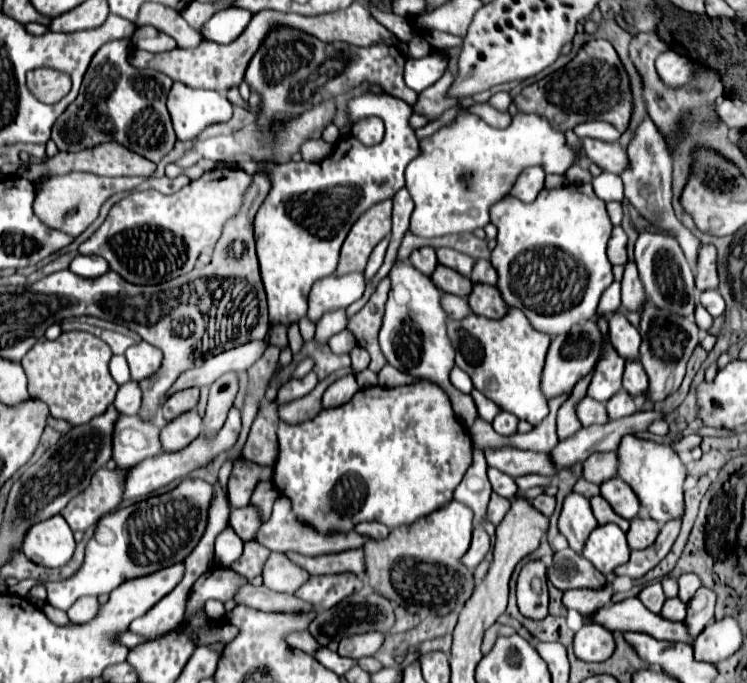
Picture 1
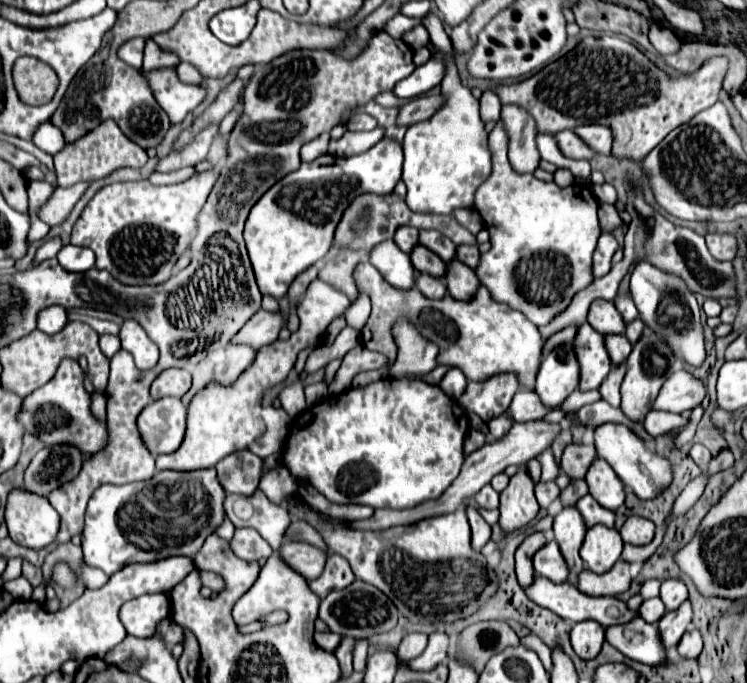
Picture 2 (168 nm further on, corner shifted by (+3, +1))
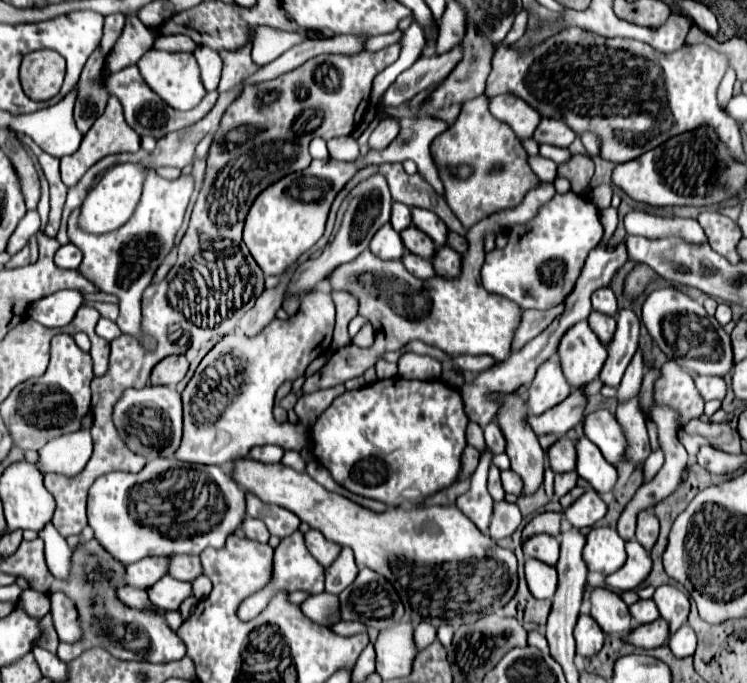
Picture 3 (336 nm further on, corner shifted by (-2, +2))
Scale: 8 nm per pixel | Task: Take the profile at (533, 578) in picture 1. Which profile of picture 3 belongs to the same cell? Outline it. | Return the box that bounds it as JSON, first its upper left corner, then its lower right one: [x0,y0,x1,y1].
[523,513,559,539]

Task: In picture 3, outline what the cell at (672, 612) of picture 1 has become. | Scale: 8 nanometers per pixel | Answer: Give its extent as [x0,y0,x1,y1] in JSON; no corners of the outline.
[629,599,659,625]

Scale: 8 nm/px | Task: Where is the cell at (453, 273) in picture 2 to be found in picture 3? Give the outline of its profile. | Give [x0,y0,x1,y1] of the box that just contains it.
[433,245,461,279]

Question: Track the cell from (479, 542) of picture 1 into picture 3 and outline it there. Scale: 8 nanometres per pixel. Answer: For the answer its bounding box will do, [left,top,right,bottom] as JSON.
[457,447,493,535]

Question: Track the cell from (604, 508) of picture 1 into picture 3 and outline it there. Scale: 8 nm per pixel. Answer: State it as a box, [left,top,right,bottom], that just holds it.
[565,489,607,527]

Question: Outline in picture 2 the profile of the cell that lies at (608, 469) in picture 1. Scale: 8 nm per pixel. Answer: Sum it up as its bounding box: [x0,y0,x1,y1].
[560,444,596,478]

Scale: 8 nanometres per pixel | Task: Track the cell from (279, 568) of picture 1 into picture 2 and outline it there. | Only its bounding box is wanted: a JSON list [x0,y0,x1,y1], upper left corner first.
[278,542,328,580]

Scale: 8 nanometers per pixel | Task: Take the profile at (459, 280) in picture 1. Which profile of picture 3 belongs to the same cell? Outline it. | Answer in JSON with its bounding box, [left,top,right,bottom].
[401,227,437,259]

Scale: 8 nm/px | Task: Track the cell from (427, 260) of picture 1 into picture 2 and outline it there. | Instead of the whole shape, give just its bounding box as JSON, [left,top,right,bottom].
[394,226,418,252]

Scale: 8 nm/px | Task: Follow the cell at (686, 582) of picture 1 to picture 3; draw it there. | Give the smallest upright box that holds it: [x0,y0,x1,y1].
[653,585,689,633]

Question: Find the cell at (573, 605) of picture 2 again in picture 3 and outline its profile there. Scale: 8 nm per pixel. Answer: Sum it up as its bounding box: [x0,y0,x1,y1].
[525,559,557,599]

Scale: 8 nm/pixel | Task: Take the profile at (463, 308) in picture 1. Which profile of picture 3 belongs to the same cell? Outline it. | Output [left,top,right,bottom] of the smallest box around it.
[403,253,435,279]

